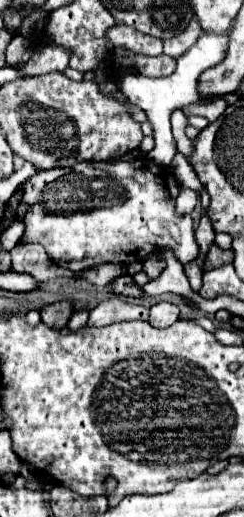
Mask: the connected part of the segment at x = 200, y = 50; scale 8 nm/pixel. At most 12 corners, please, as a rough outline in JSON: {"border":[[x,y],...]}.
{"border":[[204,33],[170,77],[120,73],[120,91],[148,115],[150,155],[170,165],[172,111],[198,101],[196,81],[226,53]]}

